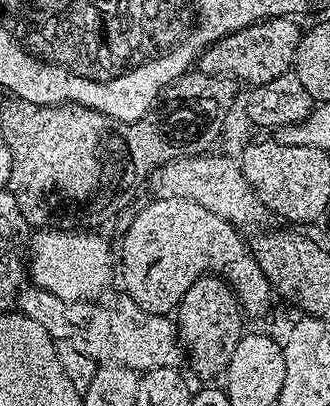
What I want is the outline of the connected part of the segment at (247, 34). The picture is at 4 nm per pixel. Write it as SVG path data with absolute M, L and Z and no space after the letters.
M292 16L270 17L248 25L246 29L228 34L223 41L226 46L229 45L229 49L221 49L223 47L220 44L206 48L199 61L200 68L212 75L221 66L225 72L232 71L238 82L246 81L249 87L279 79L294 68L297 48L303 34L302 27L300 28L293 21L296 20Z

